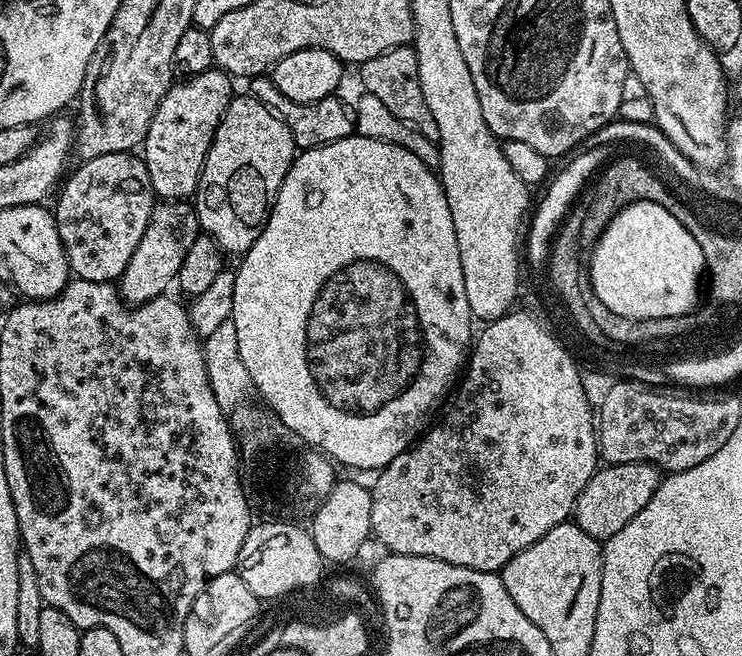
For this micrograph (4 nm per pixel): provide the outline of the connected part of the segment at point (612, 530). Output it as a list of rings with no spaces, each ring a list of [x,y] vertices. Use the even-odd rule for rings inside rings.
[[[610,464],[597,467],[590,482],[586,482],[586,486],[576,498],[574,523],[583,532],[590,534],[590,538],[601,542],[609,540],[611,536],[618,534],[618,530],[622,530],[622,526],[626,526],[626,522],[630,522],[630,518],[634,518],[634,514],[638,514],[642,505],[646,504],[649,500],[646,497],[648,486],[654,484],[659,476],[659,471],[652,466],[646,470],[635,468],[632,464]],[[636,486],[646,486],[646,488],[638,492]]]

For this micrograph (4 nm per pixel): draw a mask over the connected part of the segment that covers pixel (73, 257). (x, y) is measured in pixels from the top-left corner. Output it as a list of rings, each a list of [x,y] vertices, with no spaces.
[[[111,152],[91,158],[81,163],[76,173],[63,181],[64,189],[60,192],[60,201],[54,207],[56,229],[68,259],[68,267],[81,280],[94,282],[116,282],[123,276],[142,234],[152,217],[154,193],[148,177],[148,168],[143,159],[132,152]]]

